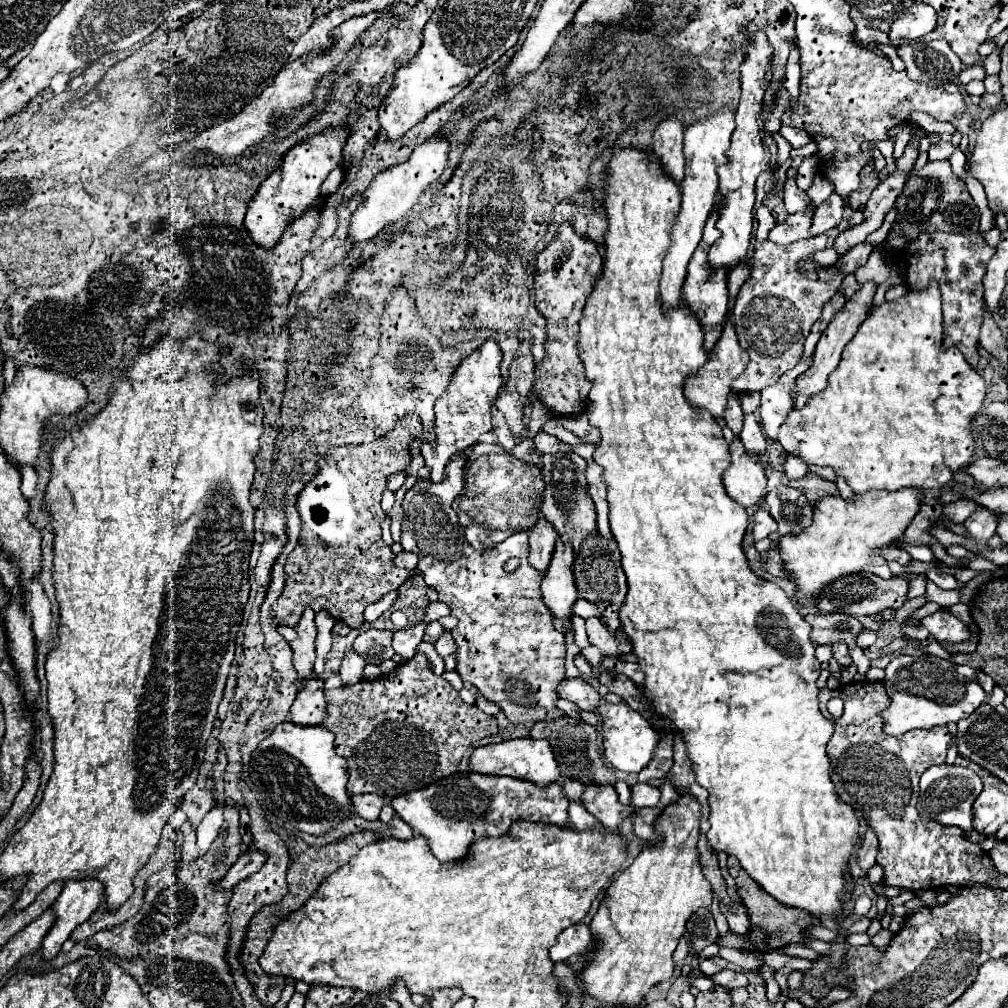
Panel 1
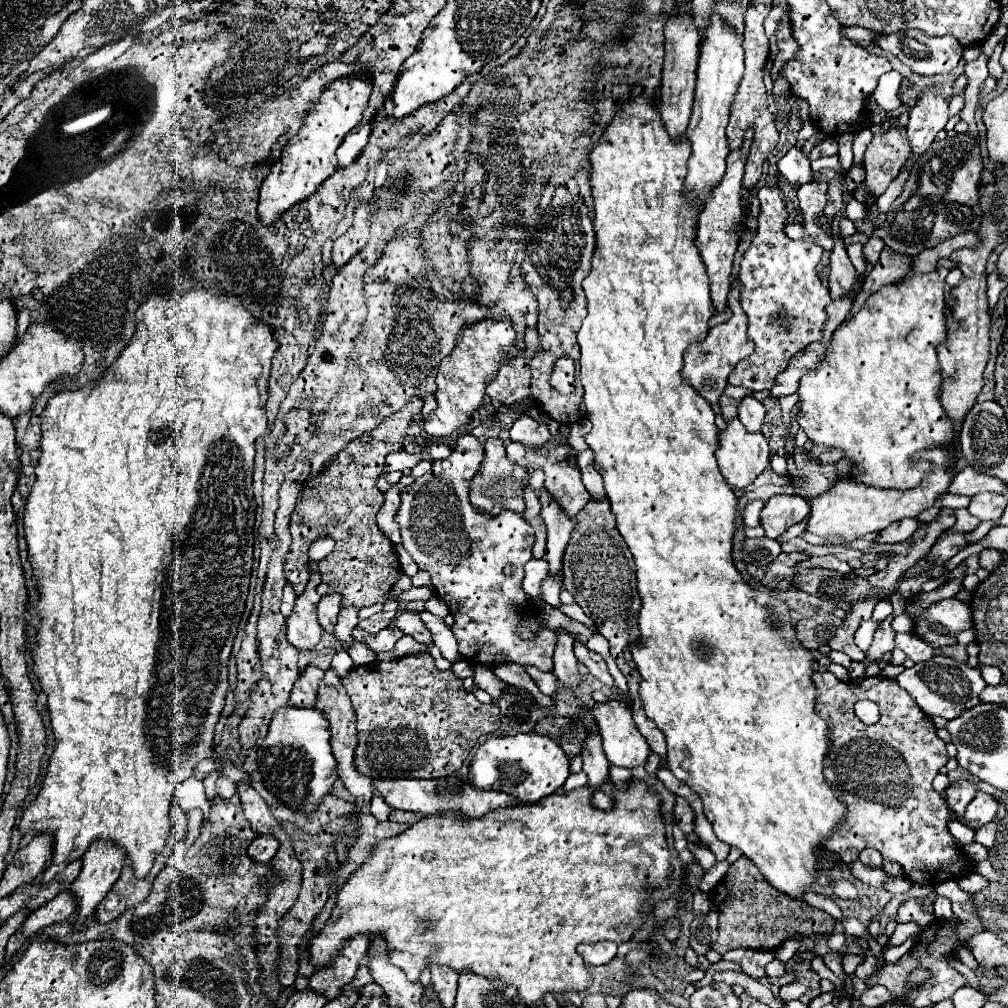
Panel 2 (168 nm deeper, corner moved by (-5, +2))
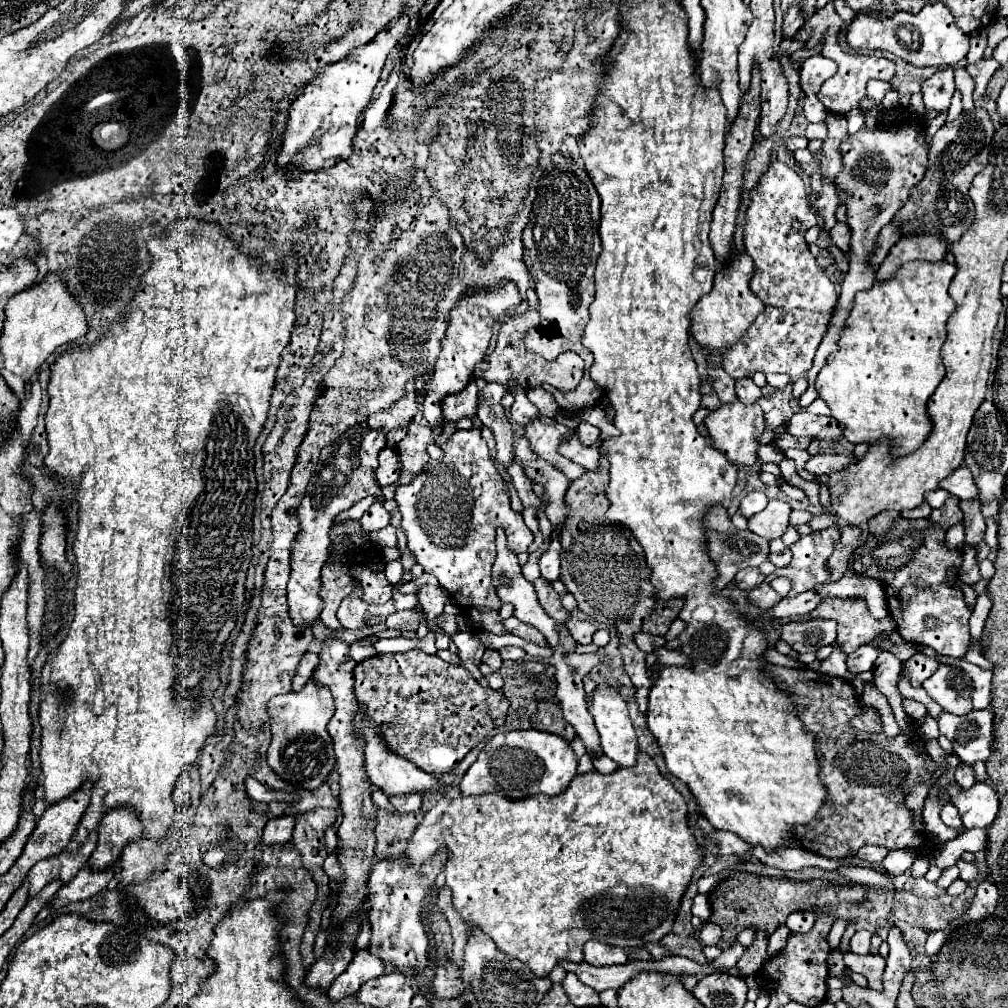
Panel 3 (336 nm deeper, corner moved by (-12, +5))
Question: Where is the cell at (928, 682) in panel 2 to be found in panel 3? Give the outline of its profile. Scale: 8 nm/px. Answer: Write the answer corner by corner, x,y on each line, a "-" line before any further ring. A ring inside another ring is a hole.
940,665
932,677
928,677
922,687
926,693
948,713
966,715
972,711
972,683
970,677
950,665

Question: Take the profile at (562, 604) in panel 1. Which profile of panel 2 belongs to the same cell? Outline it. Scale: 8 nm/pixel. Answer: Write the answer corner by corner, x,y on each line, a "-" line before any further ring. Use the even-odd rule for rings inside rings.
543,490
541,496
541,516
547,526
547,552
545,560
549,562
549,574
561,576
561,556
565,552
565,546
569,542
569,536
573,532
573,520
565,516
565,512
551,500
551,496

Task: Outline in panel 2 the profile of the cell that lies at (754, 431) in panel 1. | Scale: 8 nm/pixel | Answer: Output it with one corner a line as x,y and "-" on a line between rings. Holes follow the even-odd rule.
747,396
741,404
739,404
739,420
743,422
743,426
751,432
761,432
763,428
763,418
765,418
765,408
759,400

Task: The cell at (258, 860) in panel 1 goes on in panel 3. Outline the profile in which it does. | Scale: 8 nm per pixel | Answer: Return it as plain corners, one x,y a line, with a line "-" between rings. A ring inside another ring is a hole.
282,815
282,817
270,819
264,827
262,843
264,845
284,845
284,843
288,843
292,839
294,825
296,825
296,817
292,817
292,815

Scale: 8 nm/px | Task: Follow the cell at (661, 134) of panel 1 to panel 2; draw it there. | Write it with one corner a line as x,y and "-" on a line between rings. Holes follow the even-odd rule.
681,4
681,16
671,18
665,26
665,64
663,64
663,82
659,94
659,114
665,124
667,134
673,140
681,140
685,136
685,128
691,118
691,104
693,104
693,90
695,90
695,70
699,60
699,34
689,18
687,6

